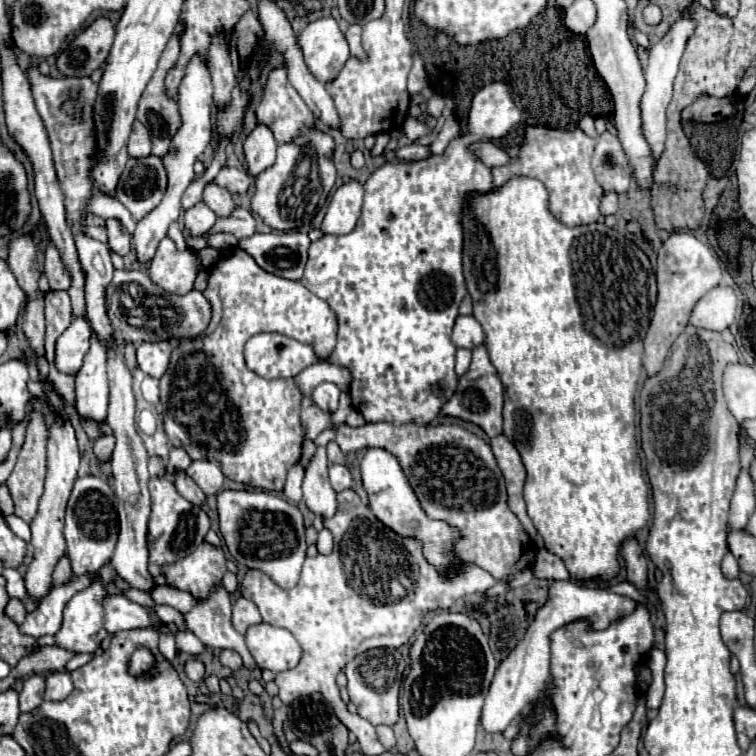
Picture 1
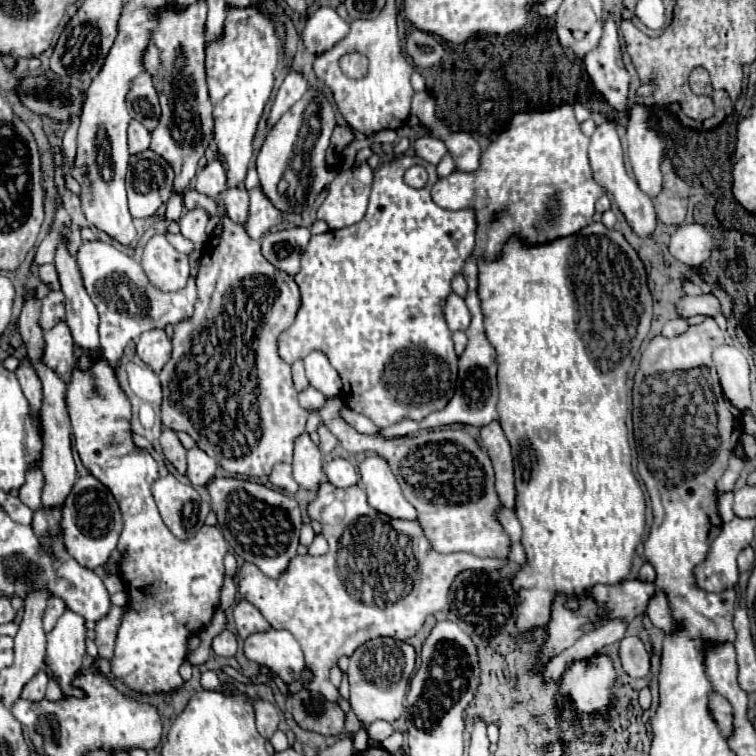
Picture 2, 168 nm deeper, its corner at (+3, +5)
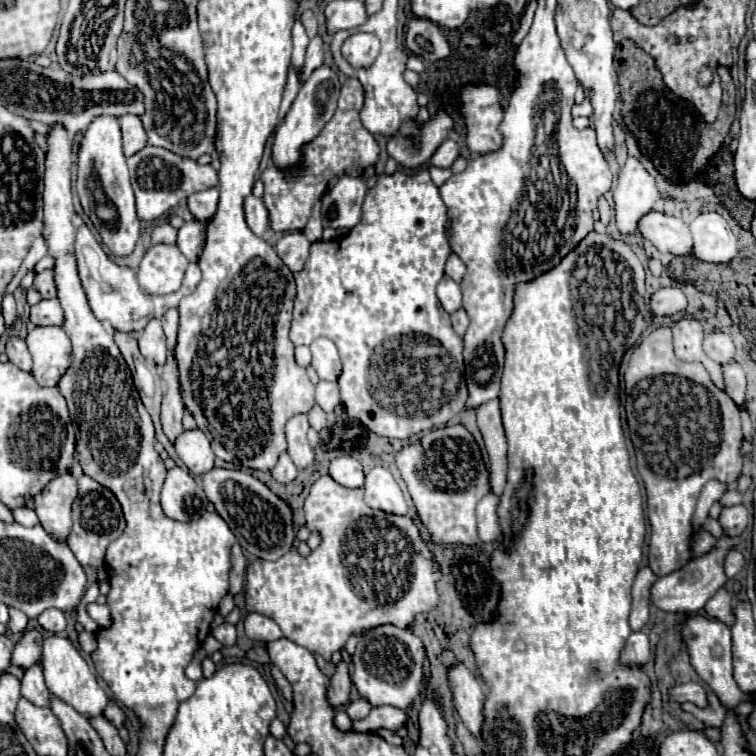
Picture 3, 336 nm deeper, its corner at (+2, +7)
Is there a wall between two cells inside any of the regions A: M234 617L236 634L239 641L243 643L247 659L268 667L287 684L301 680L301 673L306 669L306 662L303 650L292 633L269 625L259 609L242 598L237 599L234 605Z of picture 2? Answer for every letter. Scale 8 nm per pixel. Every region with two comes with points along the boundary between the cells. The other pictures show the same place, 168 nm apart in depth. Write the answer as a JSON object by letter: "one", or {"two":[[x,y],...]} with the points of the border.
{"A":{"two":[[272,628],[255,632],[241,641]]}}

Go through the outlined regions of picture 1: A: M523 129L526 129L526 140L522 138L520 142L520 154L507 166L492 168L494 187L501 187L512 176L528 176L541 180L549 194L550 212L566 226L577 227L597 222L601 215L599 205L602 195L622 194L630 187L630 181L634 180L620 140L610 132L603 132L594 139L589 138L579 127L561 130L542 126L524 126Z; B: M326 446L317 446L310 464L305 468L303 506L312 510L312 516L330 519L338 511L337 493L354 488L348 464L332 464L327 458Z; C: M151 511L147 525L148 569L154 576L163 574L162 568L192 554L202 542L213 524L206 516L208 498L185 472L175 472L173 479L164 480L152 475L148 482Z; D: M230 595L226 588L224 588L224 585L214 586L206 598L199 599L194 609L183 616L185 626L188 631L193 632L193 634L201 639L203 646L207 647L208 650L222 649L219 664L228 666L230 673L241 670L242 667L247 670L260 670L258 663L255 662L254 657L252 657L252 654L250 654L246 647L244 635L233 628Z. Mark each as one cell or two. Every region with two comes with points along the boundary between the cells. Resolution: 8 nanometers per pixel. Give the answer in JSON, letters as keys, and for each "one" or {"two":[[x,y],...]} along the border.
{"A":{"two":[[596,139],[590,165],[595,179],[604,192]]},"B":{"two":[[329,463],[326,466],[326,473],[330,485],[337,492]]},"C":{"two":[[173,479],[175,489],[183,497],[203,507]]},"D":{"two":[[222,649],[233,649],[241,657],[243,666]]}}

